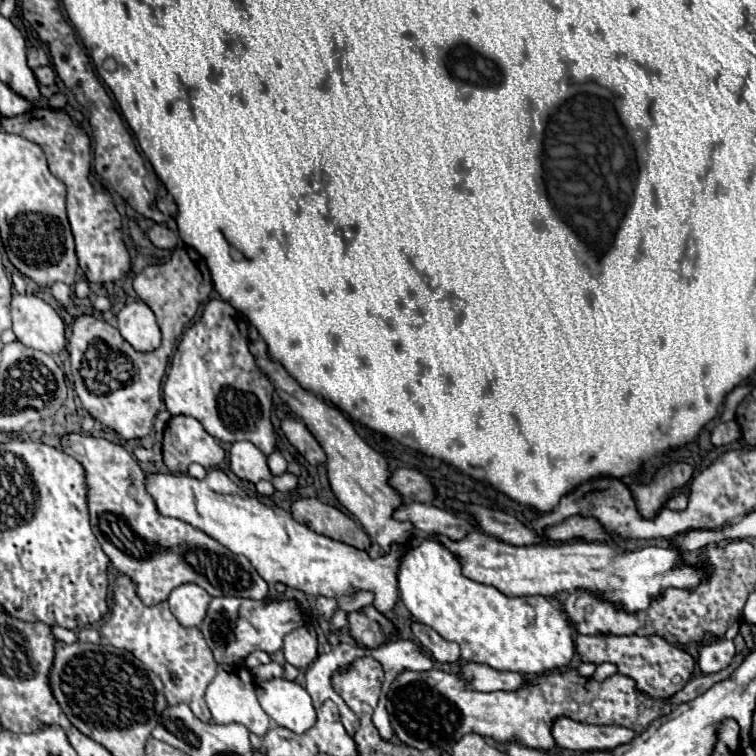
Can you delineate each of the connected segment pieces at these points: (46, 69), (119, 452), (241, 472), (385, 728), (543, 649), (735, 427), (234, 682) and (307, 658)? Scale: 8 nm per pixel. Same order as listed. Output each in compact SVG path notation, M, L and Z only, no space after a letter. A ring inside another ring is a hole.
M43 66L43 68L35 68L35 76L41 82L41 85L50 86L55 82L55 72L51 70L51 66Z
M79 432L65 434L61 442L63 450L85 468L93 534L111 564L133 578L137 584L137 596L147 606L167 600L169 592L185 582L199 584L211 596L267 598L267 582L245 556L233 554L191 524L157 512L155 500L145 490L145 472L123 446Z
M233 442L229 450L229 466L237 478L249 480L253 484L259 480L273 478L273 474L267 468L265 454L249 442Z
M381 694L379 704L377 704L375 712L373 712L373 724L375 724L375 728L377 728L377 732L379 732L379 736L381 736L383 740L391 740L393 728L391 728L391 724L389 724L389 714L387 714L387 710L385 710L385 702L387 702L387 698L385 698L385 694Z
M423 540L417 548L409 548L401 558L399 568L399 590L401 600L405 602L407 610L425 626L433 628L445 640L457 642L463 658L479 664L487 664L495 670L509 670L529 676L545 674L547 670L565 668L575 654L571 628L563 620L563 616L551 606L549 600L543 596L527 596L527 598L509 598L493 586L477 584L463 576L459 560L439 542Z
M735 420L719 423L711 433L710 441L715 447L724 446L741 438L741 428Z
M219 666L215 680L209 684L209 688L205 692L205 700L213 714L215 724L239 722L257 736L263 736L269 730L269 716L263 712L263 708L257 702L253 676L249 674L249 670L245 666Z
M307 620L305 628L297 628L285 636L283 652L285 660L299 670L305 670L317 658L317 636L311 620Z

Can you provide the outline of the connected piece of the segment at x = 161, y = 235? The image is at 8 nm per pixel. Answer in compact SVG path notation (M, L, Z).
M153 224L147 232L149 240L157 246L157 248L169 248L169 228L161 226L161 224Z

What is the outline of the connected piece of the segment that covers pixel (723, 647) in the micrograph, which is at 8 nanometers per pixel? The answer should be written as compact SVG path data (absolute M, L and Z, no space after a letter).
M721 638L719 642L707 644L699 652L699 668L701 674L715 674L727 668L735 658L735 644L731 640Z

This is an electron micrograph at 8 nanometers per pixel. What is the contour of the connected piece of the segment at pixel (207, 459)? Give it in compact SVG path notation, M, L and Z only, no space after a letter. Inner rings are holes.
M173 416L167 422L167 428L163 432L163 462L171 472L187 474L187 468L193 462L201 464L207 470L213 468L213 466L219 466L225 458L225 456L221 456L221 452L225 452L225 450L219 446L219 442L213 436L209 436L205 432L205 428L195 418L191 418L191 416Z

